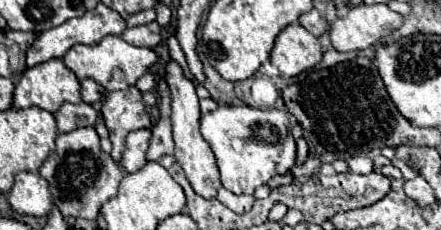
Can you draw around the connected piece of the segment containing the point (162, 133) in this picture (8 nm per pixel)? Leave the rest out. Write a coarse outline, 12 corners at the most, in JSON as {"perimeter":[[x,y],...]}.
{"perimeter":[[163,115],[153,127],[149,161],[173,153],[171,117]]}

